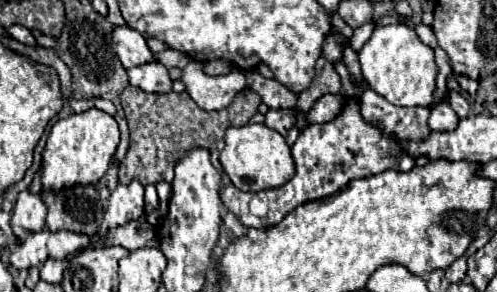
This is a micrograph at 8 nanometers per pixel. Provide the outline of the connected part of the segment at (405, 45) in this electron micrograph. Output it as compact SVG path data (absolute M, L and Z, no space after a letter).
M409 25L377 27L359 53L363 79L369 89L397 107L429 107L433 103L437 65L433 49L419 41Z

